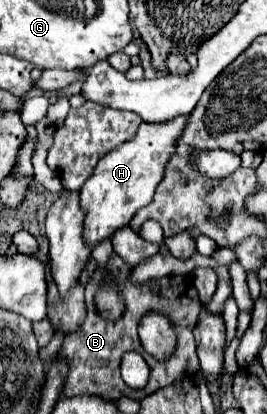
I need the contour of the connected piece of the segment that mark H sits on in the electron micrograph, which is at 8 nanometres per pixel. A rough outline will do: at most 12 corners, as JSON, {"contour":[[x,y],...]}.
{"contour":[[189,114],[141,122],[81,188],[95,246],[147,206]]}

